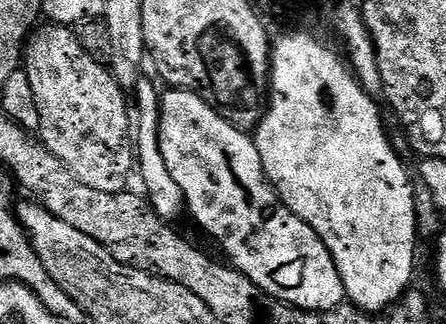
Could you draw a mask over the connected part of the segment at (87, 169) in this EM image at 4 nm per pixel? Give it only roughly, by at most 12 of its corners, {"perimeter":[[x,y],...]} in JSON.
{"perimeter":[[70,28],[34,30],[23,69],[41,142],[103,193],[135,171],[131,107]]}

